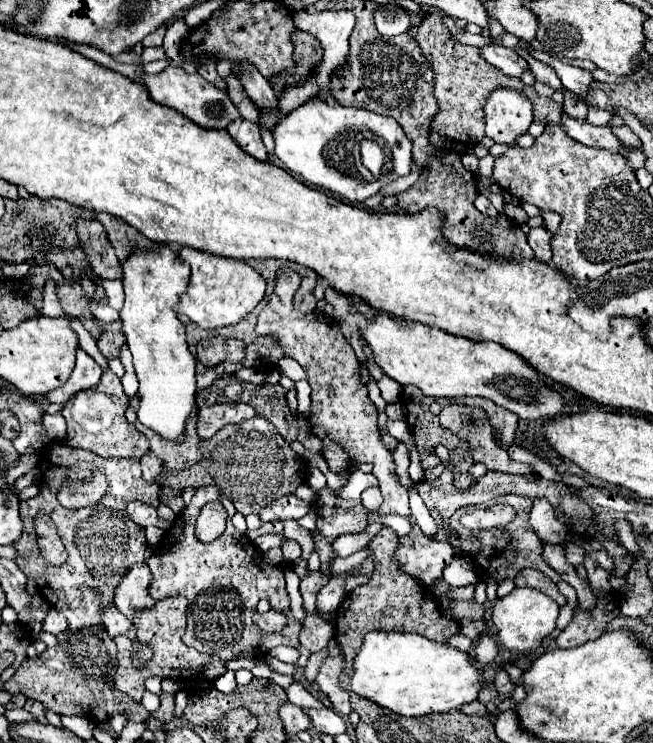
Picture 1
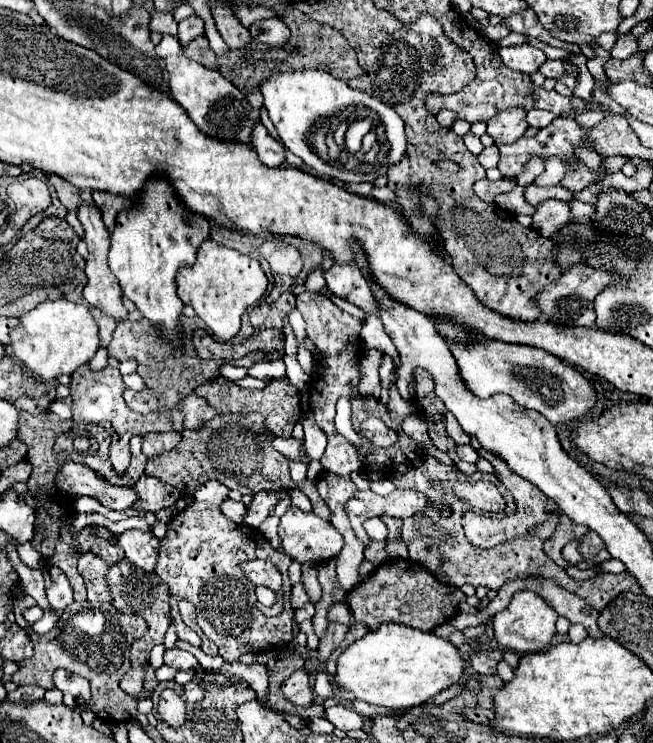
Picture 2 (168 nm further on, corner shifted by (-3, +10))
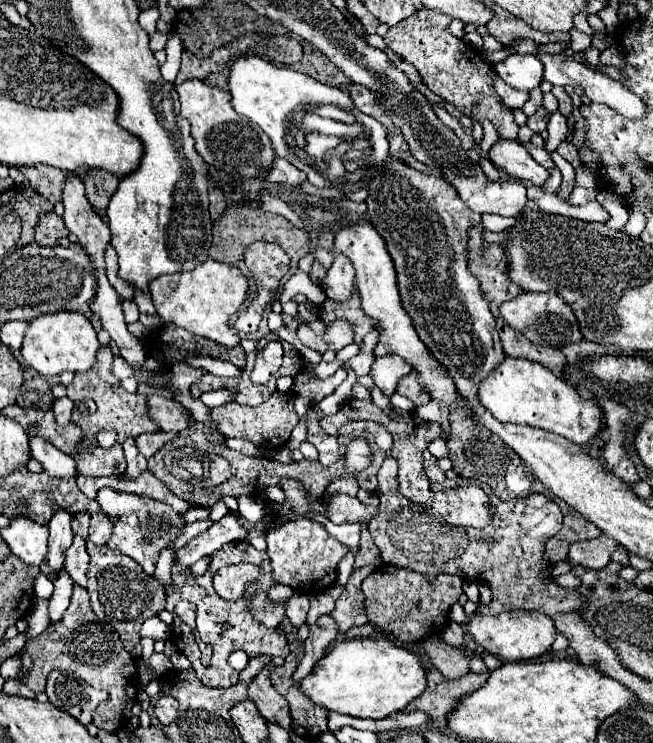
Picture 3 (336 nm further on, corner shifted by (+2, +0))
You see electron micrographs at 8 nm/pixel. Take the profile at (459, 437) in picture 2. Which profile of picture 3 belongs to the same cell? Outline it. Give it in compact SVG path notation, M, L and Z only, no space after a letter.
M431 400L431 402L423 404L423 406L417 406L415 414L419 414L427 422L437 422L441 426L441 430L443 430L441 436L443 438L449 436L449 410L443 408L437 400Z

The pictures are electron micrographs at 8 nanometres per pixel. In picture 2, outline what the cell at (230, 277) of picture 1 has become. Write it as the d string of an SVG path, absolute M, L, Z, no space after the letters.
M206 240L202 244L198 260L192 266L182 266L176 272L176 282L180 300L184 304L190 304L196 316L202 318L212 334L222 340L230 340L238 334L242 312L246 310L246 306L258 302L268 288L266 274L256 258L220 246L214 240Z

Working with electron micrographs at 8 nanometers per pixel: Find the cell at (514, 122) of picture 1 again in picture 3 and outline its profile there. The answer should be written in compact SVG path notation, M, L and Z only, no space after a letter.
M499 138L489 150L489 158L497 166L505 168L507 174L521 180L531 180L537 186L541 186L549 176L549 172L543 166L539 166L525 150L525 146L519 144L517 140Z

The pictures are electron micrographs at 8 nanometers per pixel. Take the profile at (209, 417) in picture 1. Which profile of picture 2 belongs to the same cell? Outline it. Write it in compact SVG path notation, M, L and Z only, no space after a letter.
M196 394L186 396L184 400L180 400L180 410L184 412L184 422L182 424L184 424L184 428L190 428L190 430L200 428L206 420L216 416L214 408L210 408L206 404L206 400L196 396Z

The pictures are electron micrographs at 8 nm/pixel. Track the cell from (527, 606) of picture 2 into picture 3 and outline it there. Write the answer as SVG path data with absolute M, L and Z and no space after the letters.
M509 610L499 616L473 614L467 622L467 632L487 652L501 658L501 662L521 662L521 660L539 658L551 648L555 636L557 636L557 630L549 616L539 614L539 612L527 612L527 610Z

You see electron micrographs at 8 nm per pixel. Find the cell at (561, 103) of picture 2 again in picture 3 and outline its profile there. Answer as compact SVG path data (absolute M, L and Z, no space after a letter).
M499 76L495 78L495 92L501 96L501 100L503 100L503 104L507 106L507 108L511 108L511 110L521 110L527 102L529 102L529 92L525 92L525 90L515 90L515 88L511 88L511 86L507 86Z

